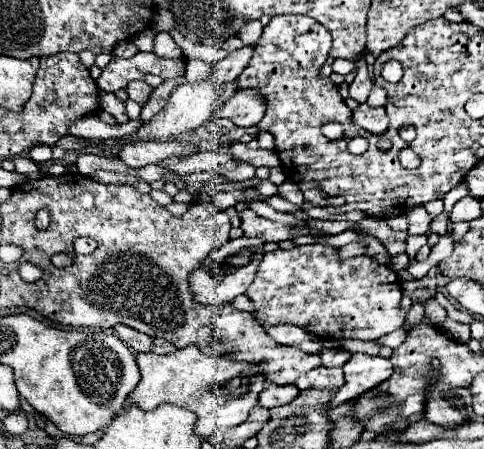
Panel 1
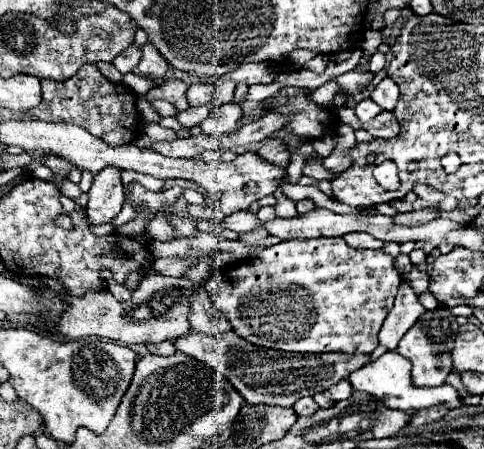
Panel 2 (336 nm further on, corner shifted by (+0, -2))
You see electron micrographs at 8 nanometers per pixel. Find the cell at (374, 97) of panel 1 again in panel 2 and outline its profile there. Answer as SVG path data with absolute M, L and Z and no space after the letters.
M386 76L378 86L374 86L370 98L376 104L380 104L384 110L394 110L396 100L398 100L398 86L396 86L396 82Z

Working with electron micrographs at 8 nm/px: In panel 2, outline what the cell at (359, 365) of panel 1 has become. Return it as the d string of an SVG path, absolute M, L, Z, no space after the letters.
M386 352L378 360L368 362L360 370L354 370L348 376L348 380L350 380L354 390L372 394L386 408L396 408L396 410L404 410L404 412L432 408L432 406L440 406L440 404L448 406L448 410L454 410L454 412L462 412L462 410L468 408L464 404L464 400L460 398L458 390L452 388L450 384L444 384L440 388L416 388L416 386L412 386L412 380L410 380L410 374L408 374L408 360L404 356L400 356L400 354L396 354L396 352Z

